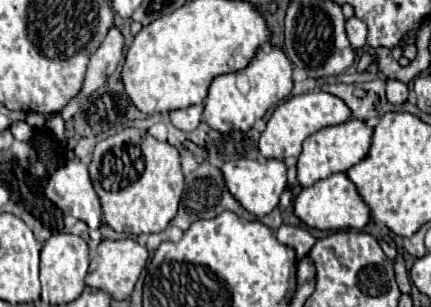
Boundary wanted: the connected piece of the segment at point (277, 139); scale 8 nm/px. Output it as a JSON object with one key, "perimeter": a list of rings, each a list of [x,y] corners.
{"perimeter":[[[307,92],[301,96],[293,96],[289,100],[285,100],[281,106],[275,108],[275,112],[271,114],[265,132],[259,138],[259,152],[265,158],[289,158],[289,156],[299,156],[303,150],[303,140],[307,136],[311,136],[313,132],[325,128],[325,126],[333,126],[333,124],[343,124],[345,120],[351,118],[351,110],[347,108],[347,104],[327,92]]]}

